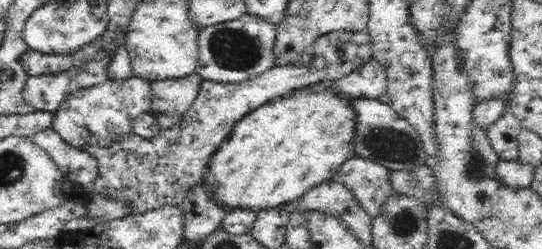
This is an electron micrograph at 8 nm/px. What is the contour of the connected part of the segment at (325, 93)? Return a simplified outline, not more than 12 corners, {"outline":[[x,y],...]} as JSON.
{"outline":[[332,81],[235,122],[210,163],[227,208],[335,177],[358,112]]}

